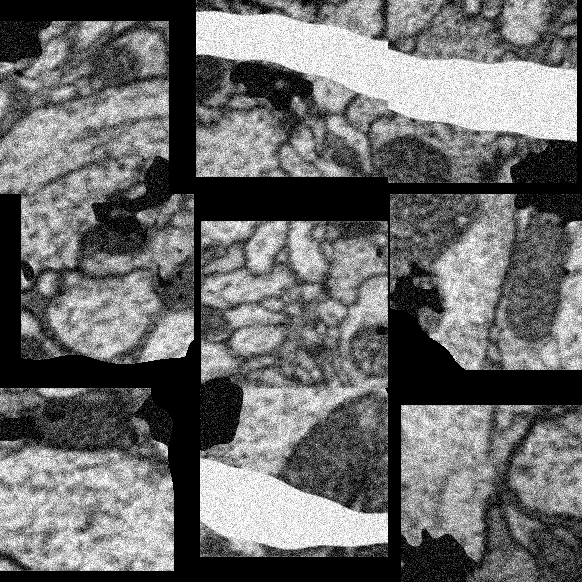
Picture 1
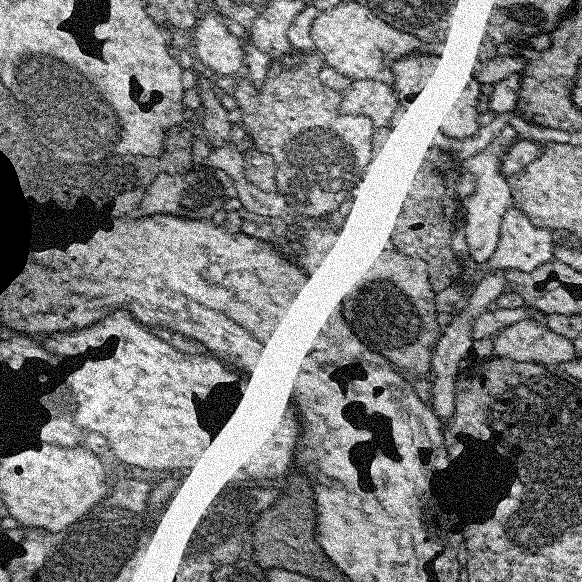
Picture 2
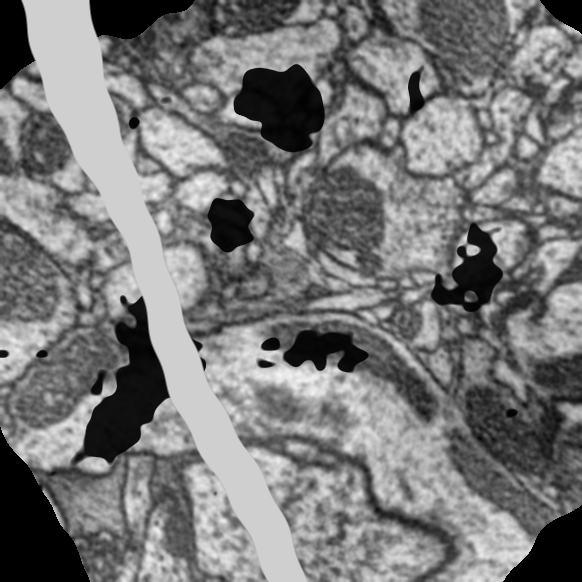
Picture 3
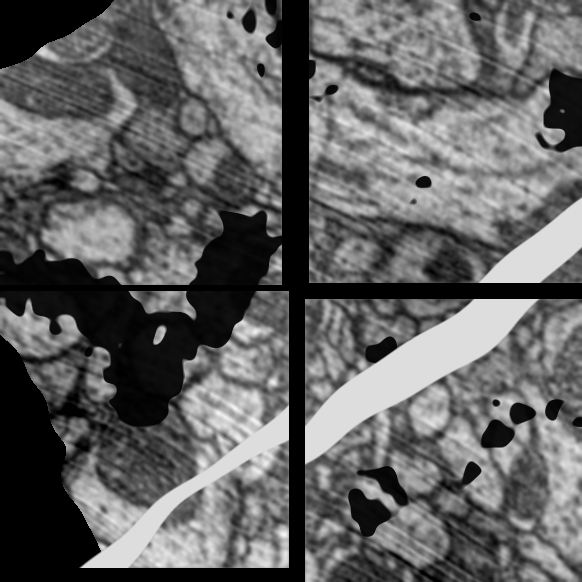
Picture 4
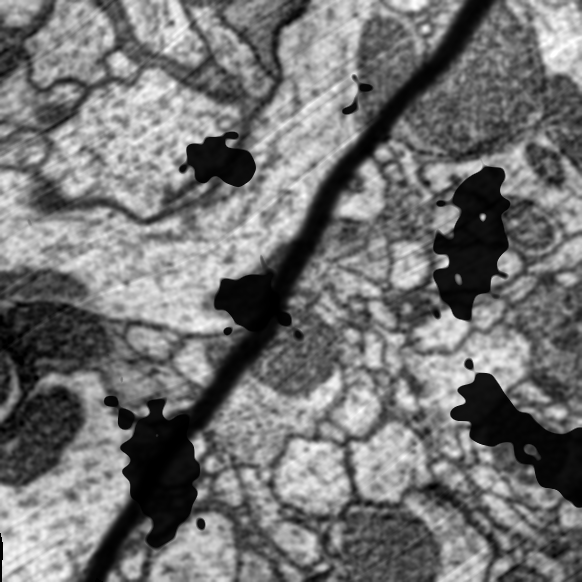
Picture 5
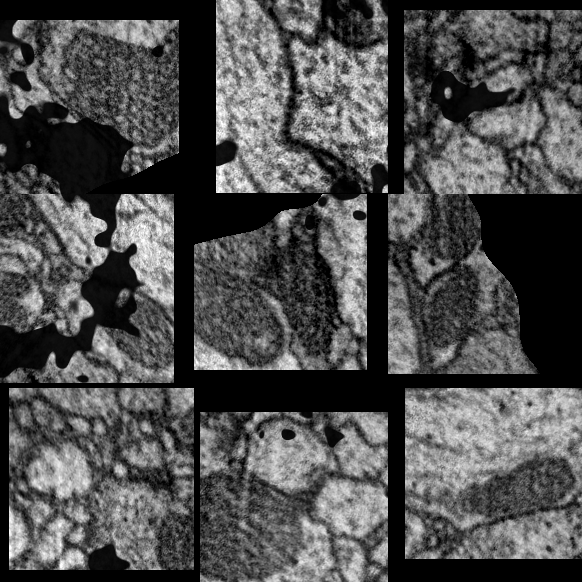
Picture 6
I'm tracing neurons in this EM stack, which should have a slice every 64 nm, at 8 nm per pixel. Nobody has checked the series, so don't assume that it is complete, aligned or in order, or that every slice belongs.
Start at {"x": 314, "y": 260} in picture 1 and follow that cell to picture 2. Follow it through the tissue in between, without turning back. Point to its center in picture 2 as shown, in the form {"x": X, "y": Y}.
{"x": 486, "y": 208}

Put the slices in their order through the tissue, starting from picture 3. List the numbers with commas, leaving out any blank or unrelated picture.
3, 5, 4, 1, 6, 2

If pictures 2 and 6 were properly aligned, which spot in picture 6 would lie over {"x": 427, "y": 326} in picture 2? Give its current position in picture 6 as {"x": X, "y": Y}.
{"x": 156, "y": 371}

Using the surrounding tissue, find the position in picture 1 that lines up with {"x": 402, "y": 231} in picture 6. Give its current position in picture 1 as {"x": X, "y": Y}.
{"x": 54, "y": 318}

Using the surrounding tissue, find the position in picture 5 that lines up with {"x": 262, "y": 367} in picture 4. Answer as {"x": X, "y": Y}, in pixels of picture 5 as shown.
{"x": 364, "y": 391}

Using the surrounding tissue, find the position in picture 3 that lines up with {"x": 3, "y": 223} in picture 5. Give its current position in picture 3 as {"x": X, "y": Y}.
{"x": 476, "y": 554}

